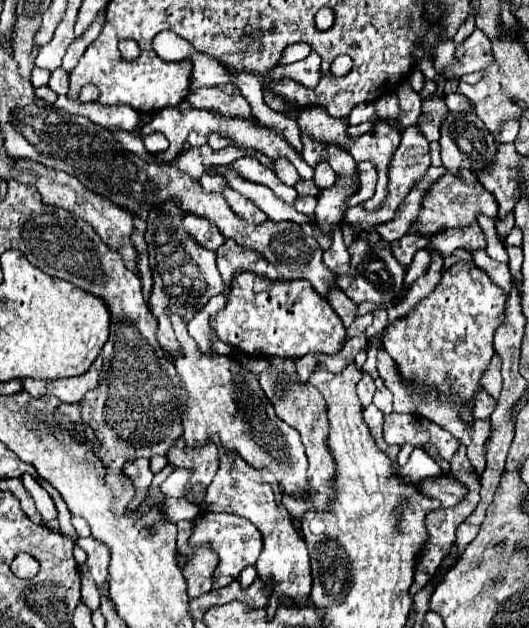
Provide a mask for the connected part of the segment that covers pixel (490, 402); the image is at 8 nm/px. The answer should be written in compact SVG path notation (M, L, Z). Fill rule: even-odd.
M481 389L479 395L475 395L475 403L471 403L471 407L475 407L475 419L489 419L491 411L495 409L495 403L497 401Z

